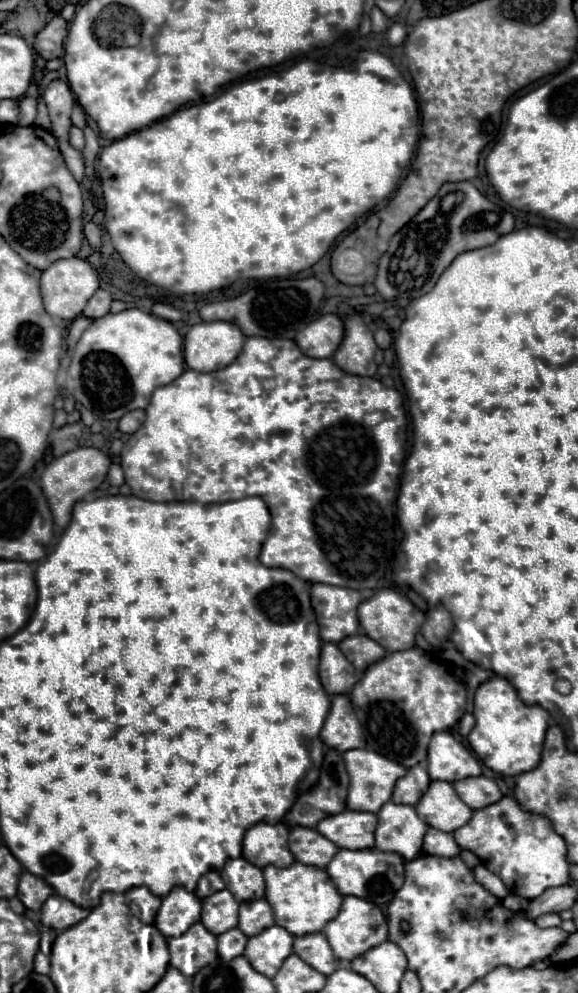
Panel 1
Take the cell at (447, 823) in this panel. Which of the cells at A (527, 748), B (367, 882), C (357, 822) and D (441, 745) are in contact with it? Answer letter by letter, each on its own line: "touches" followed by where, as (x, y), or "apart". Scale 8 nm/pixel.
A: apart
B: apart
C: apart
D: touches (442, 780)

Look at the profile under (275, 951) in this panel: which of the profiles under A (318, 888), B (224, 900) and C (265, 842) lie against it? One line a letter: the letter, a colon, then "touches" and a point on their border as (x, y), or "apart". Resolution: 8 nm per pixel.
A: touches (284, 928)
B: apart
C: apart

